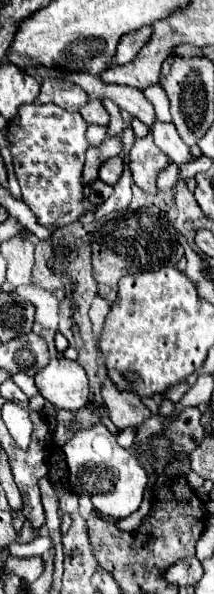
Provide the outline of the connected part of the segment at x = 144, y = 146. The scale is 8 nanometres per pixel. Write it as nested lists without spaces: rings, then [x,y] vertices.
[[[152,134],[144,138],[136,138],[130,150],[130,162],[128,168],[132,172],[134,184],[142,188],[148,194],[156,194],[156,180],[162,170],[166,170],[172,164],[170,158],[158,146],[152,142]]]

